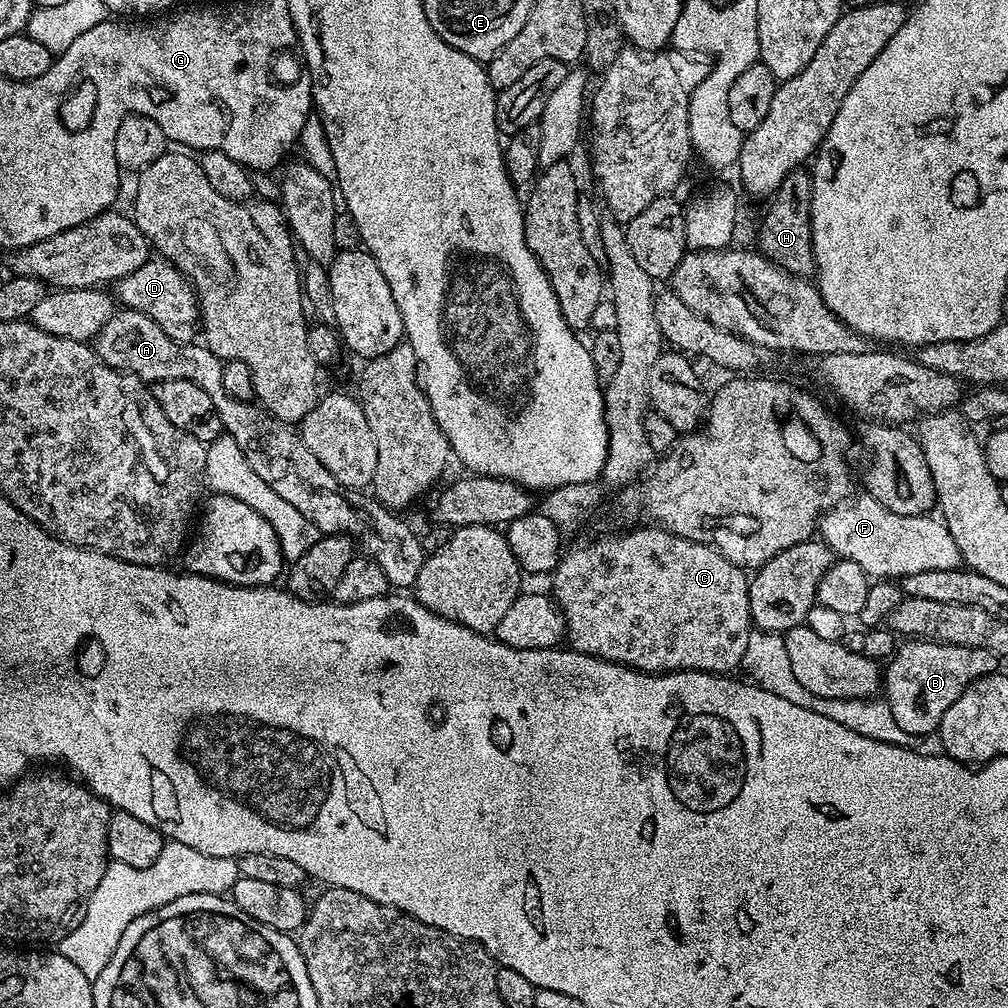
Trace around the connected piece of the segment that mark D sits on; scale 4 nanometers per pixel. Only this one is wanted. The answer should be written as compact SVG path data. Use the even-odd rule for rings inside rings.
M150 258L146 262L142 262L142 266L138 266L138 270L115 281L115 288L115 299L123 307L146 314L146 318L150 318L158 326L162 326L162 330L166 330L166 334L170 334L170 338L174 338L174 342L190 344L197 339L202 328L200 301L197 300L189 280L170 261L163 258Z

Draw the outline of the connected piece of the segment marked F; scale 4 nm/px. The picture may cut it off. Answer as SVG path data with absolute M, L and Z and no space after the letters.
M860 496L831 508L818 522L819 537L837 557L857 562L863 572L877 579L903 578L919 571L952 570L963 565L961 551L941 519L928 514L896 514L872 496Z

